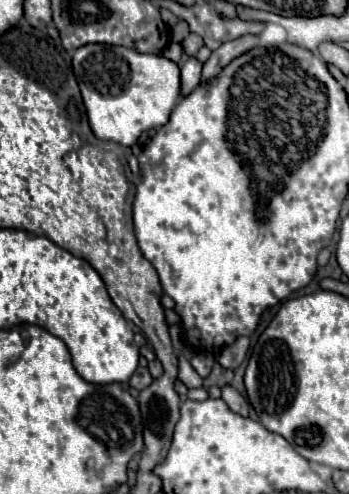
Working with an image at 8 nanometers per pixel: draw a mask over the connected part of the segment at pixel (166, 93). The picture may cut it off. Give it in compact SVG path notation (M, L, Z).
M89 43L75 51L73 73L77 77L91 129L97 139L131 147L143 131L167 123L181 97L181 69L175 61L139 53L129 47Z

